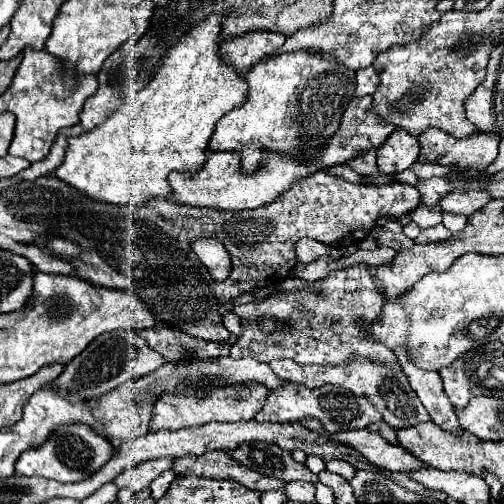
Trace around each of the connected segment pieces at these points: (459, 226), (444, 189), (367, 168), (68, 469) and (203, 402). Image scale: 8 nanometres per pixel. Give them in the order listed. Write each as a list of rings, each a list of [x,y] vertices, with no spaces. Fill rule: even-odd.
[[[444,213],[442,215],[444,217],[444,227],[448,227],[452,233],[458,233],[458,231],[462,231],[464,229],[464,225],[466,225],[466,217],[464,215],[454,215],[454,213]]]
[[[422,179],[418,185],[418,191],[422,195],[422,203],[424,205],[436,205],[440,201],[440,197],[444,197],[446,193],[454,191],[454,187],[450,185],[448,179]]]
[[[362,153],[360,157],[352,157],[352,161],[348,161],[348,163],[350,163],[350,167],[352,167],[356,173],[360,173],[360,175],[364,175],[364,177],[368,177],[368,175],[374,175],[374,177],[383,175],[378,171],[376,153]]]
[[[64,425],[58,427],[42,447],[24,451],[16,461],[16,473],[28,477],[38,475],[60,483],[76,483],[76,481],[84,481],[90,473],[104,467],[112,455],[114,455],[114,447],[106,437],[96,435],[86,425]]]
[[[235,383],[202,395],[160,395],[154,405],[150,431],[162,431],[162,429],[178,431],[186,427],[200,427],[206,425],[208,421],[220,421],[220,423],[250,421],[264,405],[266,397],[268,389],[258,383]]]

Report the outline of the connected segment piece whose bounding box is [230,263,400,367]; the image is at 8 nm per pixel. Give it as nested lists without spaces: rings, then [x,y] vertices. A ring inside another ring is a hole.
[[[356,263],[354,267],[346,267],[340,271],[330,273],[322,281],[322,293],[316,293],[312,289],[302,291],[274,291],[260,303],[248,303],[238,305],[232,311],[242,317],[242,329],[244,333],[238,337],[238,341],[230,347],[232,359],[252,357],[260,363],[270,363],[274,359],[292,359],[300,365],[348,365],[356,355],[366,357],[368,361],[376,361],[382,365],[398,365],[396,355],[386,349],[380,343],[368,341],[366,333],[358,329],[354,323],[358,315],[362,315],[364,321],[372,321],[380,315],[382,305],[386,299],[382,299],[380,291],[376,289],[376,283],[370,281],[370,267],[366,263]],[[260,317],[272,317],[282,323],[280,331],[264,333],[256,321]]]

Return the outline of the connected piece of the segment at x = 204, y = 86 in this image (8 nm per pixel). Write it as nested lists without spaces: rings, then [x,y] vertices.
[[[212,13],[212,15],[208,15],[208,19],[200,25],[200,27],[194,27],[188,35],[184,35],[182,39],[180,39],[180,43],[178,45],[174,45],[172,49],[168,49],[168,53],[166,53],[166,57],[164,57],[164,65],[162,65],[162,69],[154,75],[154,79],[146,85],[146,89],[142,89],[142,91],[126,91],[126,103],[116,111],[116,113],[112,113],[100,127],[96,127],[96,129],[92,129],[92,131],[88,131],[88,133],[84,133],[84,135],[80,135],[80,137],[72,137],[70,139],[70,145],[68,145],[68,151],[66,151],[66,159],[64,159],[64,163],[54,171],[54,175],[60,179],[60,181],[64,181],[64,183],[68,183],[68,185],[72,185],[74,189],[78,189],[80,193],[84,193],[88,199],[94,199],[94,201],[100,201],[100,203],[110,203],[110,205],[132,205],[132,207],[136,207],[136,205],[146,205],[148,201],[152,201],[152,199],[156,199],[156,197],[162,197],[162,199],[166,199],[170,193],[172,193],[172,189],[168,187],[168,181],[166,181],[166,177],[168,177],[168,173],[170,171],[196,171],[196,169],[200,169],[202,167],[202,163],[206,161],[206,149],[208,149],[208,141],[210,141],[210,137],[212,137],[212,133],[214,133],[214,125],[216,125],[216,121],[222,117],[222,115],[226,115],[230,109],[236,109],[238,105],[242,105],[242,101],[244,101],[244,97],[246,97],[246,91],[248,91],[248,85],[246,85],[246,81],[236,73],[236,69],[234,67],[230,67],[230,65],[224,65],[222,61],[220,61],[220,19],[222,19],[222,15],[216,15],[216,13]]]

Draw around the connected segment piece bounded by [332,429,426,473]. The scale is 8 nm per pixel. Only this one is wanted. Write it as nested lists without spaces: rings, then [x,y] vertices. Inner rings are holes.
[[[368,429],[336,433],[332,435],[332,439],[358,449],[370,463],[386,471],[410,473],[412,469],[426,469],[424,465],[420,465],[420,461],[416,461],[416,457],[412,457],[412,453],[408,453],[400,445],[388,443],[378,433],[372,433]]]

